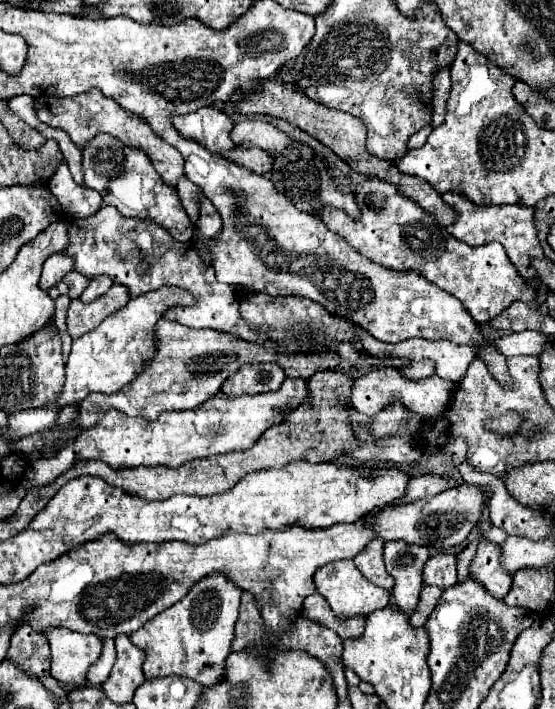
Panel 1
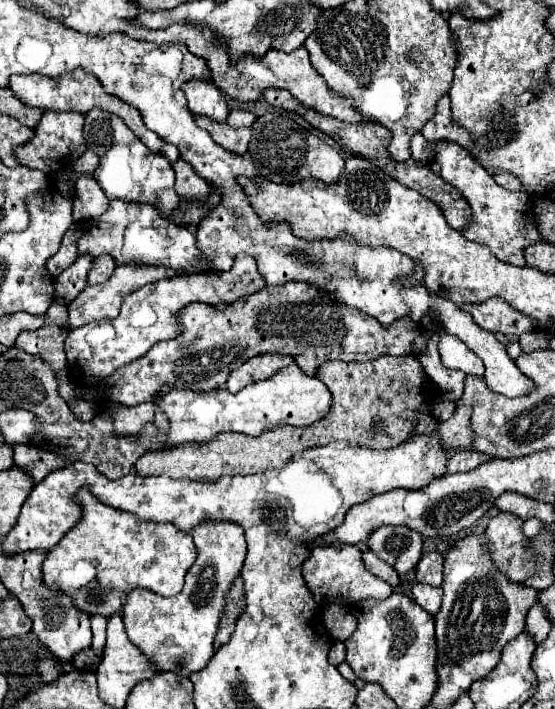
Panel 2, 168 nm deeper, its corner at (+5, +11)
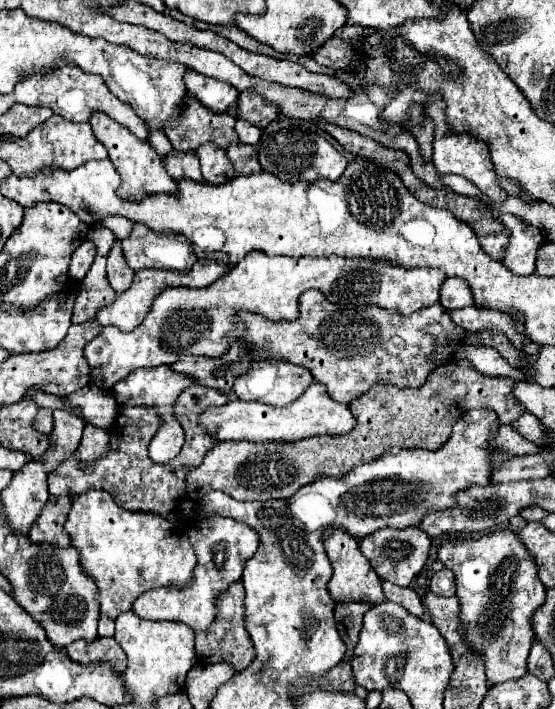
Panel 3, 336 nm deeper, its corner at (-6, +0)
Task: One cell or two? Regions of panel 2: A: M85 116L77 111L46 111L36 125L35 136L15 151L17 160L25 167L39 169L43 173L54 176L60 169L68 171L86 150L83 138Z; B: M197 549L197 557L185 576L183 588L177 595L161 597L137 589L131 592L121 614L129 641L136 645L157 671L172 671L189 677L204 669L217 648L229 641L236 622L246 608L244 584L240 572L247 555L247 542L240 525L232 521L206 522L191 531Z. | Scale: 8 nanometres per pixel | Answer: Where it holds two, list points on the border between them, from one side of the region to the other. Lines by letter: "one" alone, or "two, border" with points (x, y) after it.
A: one
B: two, border (239, 576), (232, 582), (225, 596), (225, 607), (213, 640), (216, 648)

